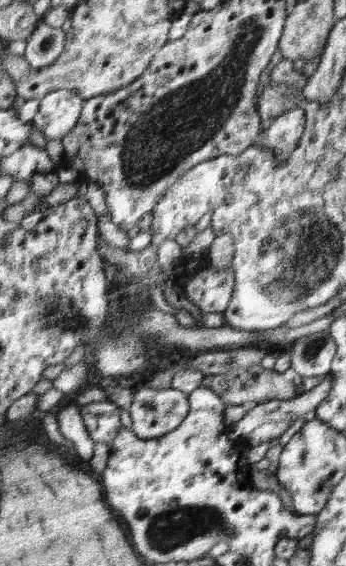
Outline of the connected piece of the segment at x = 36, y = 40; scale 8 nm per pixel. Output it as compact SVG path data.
M41 21L27 39L24 58L35 69L51 66L63 51L63 41L67 41L61 28Z

